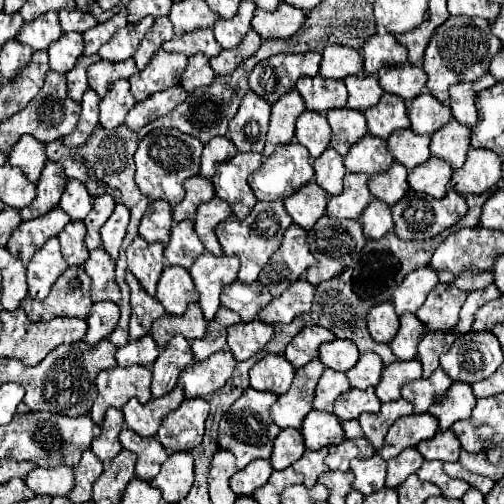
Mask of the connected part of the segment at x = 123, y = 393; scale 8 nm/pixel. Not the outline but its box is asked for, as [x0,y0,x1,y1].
[91,366,151,424]

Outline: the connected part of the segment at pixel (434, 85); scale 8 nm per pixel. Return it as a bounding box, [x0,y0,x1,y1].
[423,16,501,102]

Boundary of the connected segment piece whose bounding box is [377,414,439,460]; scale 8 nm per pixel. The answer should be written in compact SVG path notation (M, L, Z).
M411 414L407 418L399 418L399 422L395 422L385 438L383 448L377 450L377 454L383 460L389 460L397 454L401 454L401 450L405 448L413 448L423 440L429 440L437 434L439 424L435 422L435 418L431 418L429 414Z

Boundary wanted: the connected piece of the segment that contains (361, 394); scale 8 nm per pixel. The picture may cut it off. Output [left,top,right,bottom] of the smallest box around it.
[333,388,381,420]

